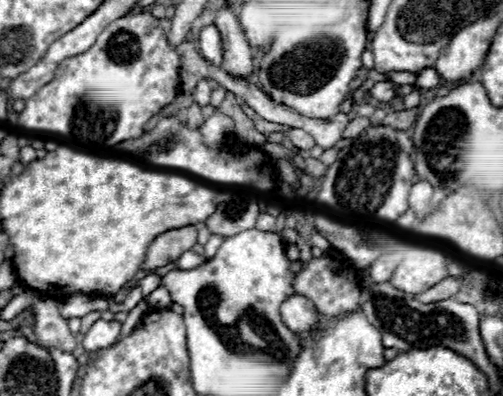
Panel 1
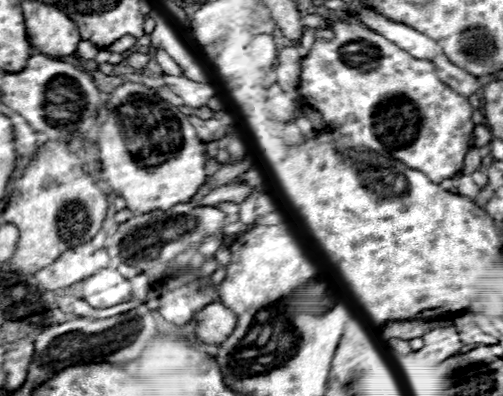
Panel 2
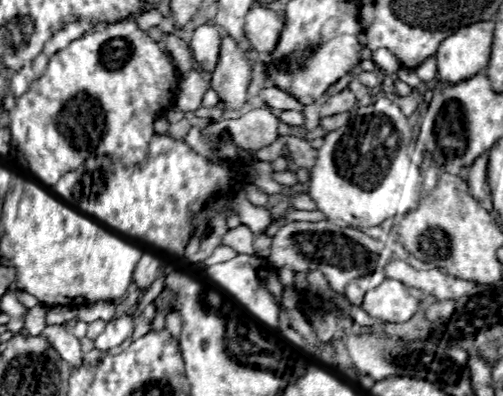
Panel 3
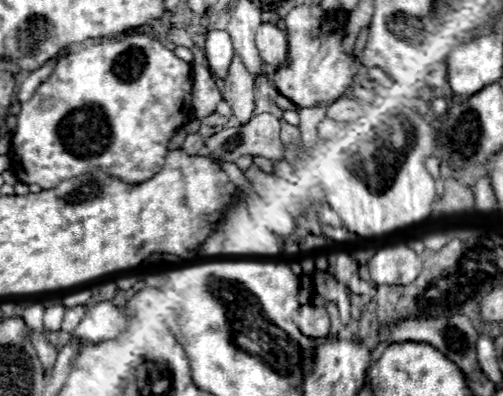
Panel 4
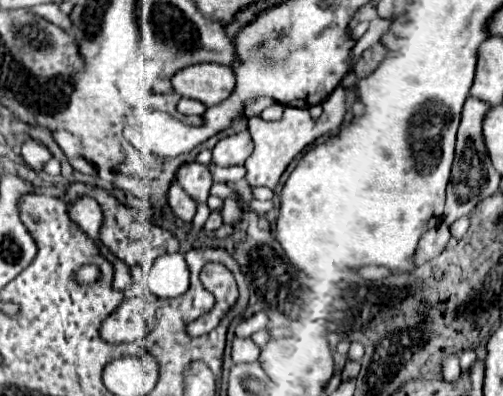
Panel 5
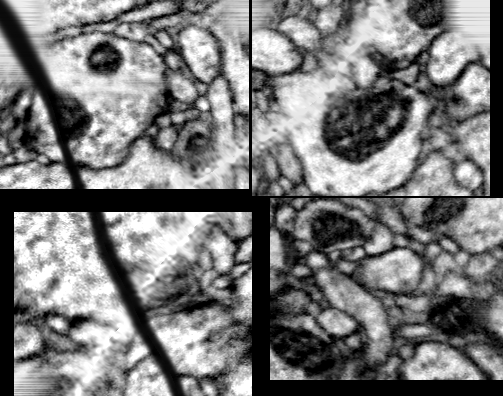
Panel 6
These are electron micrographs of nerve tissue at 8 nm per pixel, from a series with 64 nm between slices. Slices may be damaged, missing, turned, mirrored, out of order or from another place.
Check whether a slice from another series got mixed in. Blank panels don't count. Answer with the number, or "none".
5

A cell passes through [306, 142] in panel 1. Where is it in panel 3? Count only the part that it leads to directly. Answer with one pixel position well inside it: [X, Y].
[295, 119]

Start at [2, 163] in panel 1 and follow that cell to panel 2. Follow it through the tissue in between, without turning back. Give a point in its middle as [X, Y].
[499, 205]

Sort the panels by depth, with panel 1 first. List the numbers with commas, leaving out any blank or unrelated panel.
1, 2, 3, 4, 6

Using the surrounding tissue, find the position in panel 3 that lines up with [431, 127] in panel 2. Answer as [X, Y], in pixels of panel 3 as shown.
[52, 128]

